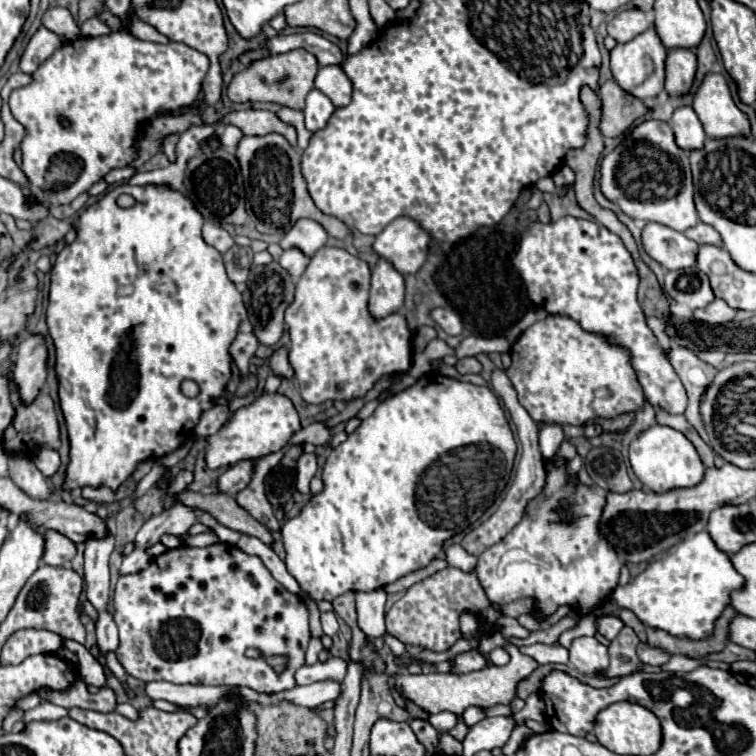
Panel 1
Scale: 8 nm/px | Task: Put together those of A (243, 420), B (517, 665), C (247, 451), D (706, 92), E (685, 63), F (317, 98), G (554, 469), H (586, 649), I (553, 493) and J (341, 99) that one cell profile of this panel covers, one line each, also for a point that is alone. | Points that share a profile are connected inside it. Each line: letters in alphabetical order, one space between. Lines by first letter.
A C
B
D
E
F
G I
H
J

